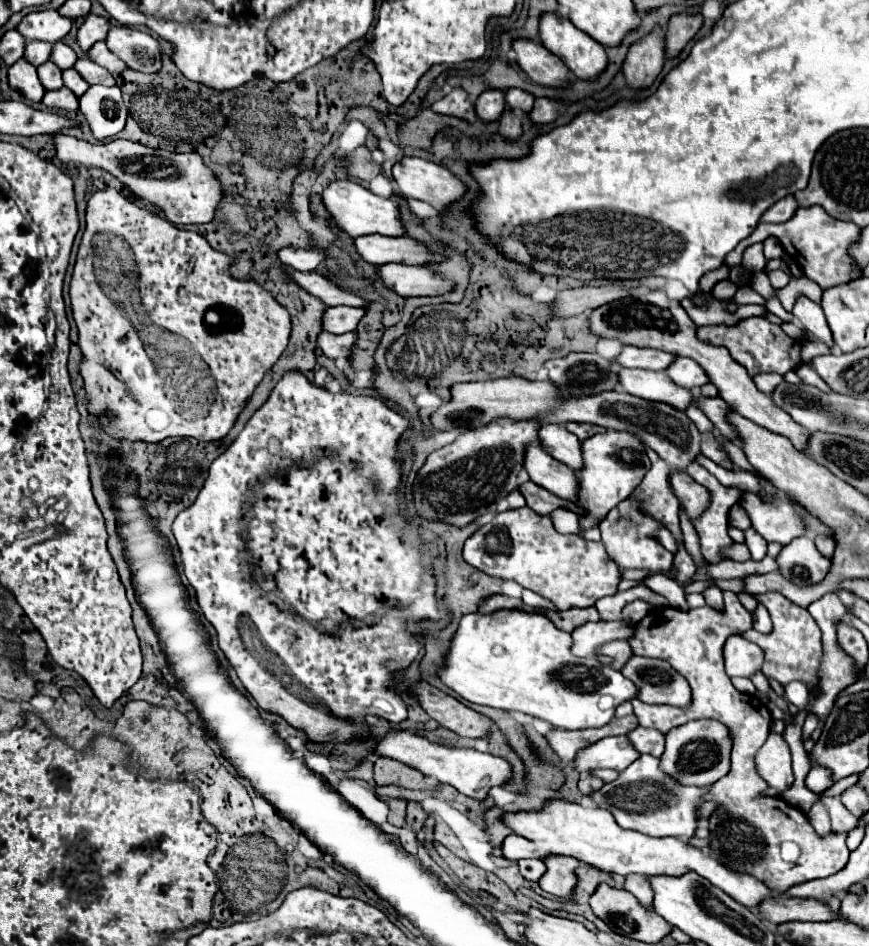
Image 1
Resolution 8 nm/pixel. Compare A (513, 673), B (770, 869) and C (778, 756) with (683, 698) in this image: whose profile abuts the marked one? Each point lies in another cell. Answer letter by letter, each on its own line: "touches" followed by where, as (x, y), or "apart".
A: touches (631, 681)
B: touches (673, 669)
C: apart

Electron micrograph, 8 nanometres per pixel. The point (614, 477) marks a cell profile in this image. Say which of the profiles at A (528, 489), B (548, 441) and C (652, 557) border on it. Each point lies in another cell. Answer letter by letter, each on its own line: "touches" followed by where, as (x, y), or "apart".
A: touches (582, 508)
B: touches (582, 457)
C: touches (612, 509)

